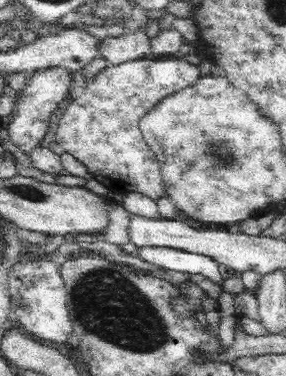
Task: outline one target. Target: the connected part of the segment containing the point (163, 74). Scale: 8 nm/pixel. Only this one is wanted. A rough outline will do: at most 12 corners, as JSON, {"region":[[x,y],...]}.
{"region":[[199,66],[106,67],[55,142],[109,193],[167,196],[139,125]]}

